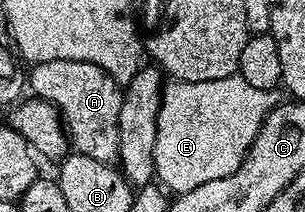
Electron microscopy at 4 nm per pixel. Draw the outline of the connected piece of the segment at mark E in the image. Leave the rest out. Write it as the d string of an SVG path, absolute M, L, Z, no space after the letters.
M240 76L206 82L170 81L161 95L157 117L153 157L156 181L178 195L207 184L207 180L231 176L241 167L263 120L278 101L276 93L251 88Z

